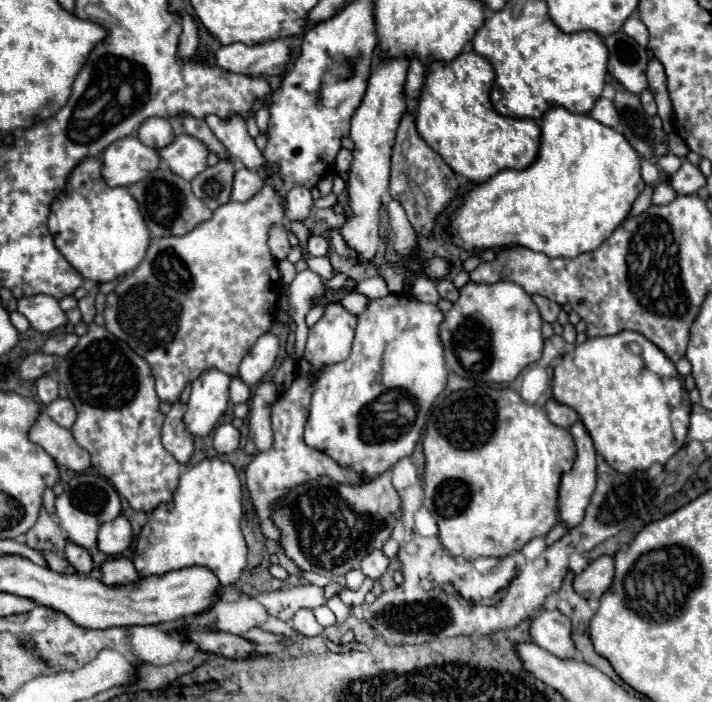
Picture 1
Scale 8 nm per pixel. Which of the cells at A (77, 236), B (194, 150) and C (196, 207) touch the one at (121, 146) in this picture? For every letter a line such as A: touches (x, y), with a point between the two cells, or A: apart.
A: touches (105, 179)
B: touches (161, 157)
C: touches (146, 176)

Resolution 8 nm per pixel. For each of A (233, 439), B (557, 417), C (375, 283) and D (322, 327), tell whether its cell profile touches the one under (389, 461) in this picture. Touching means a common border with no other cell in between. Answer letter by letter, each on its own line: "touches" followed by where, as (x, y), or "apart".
A: apart
B: apart
C: touches (380, 297)
D: touches (336, 360)

